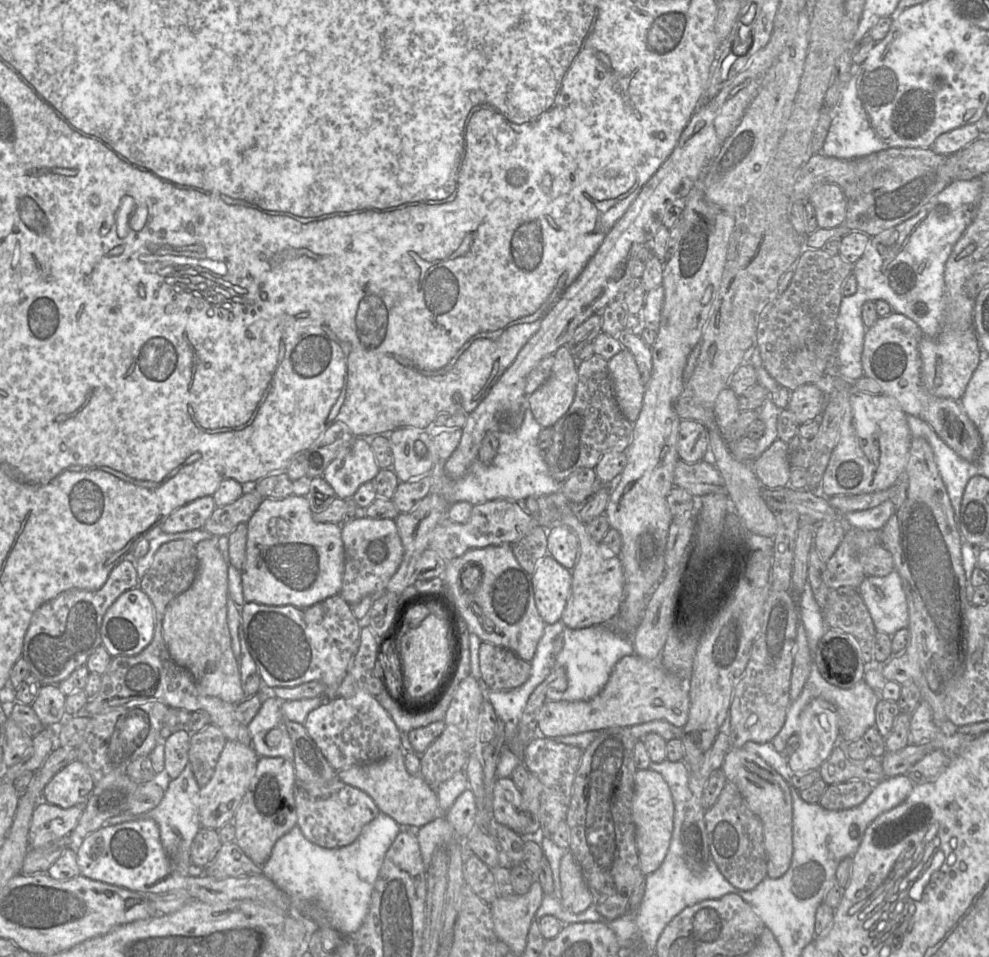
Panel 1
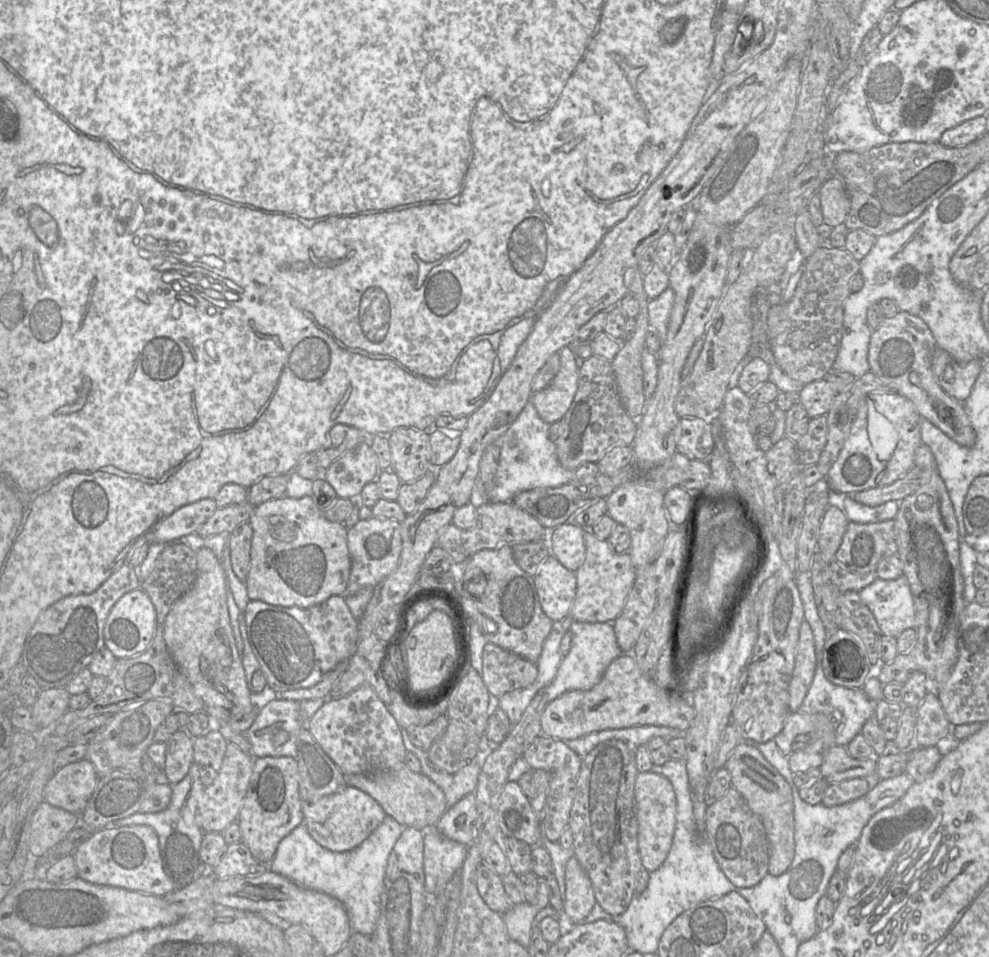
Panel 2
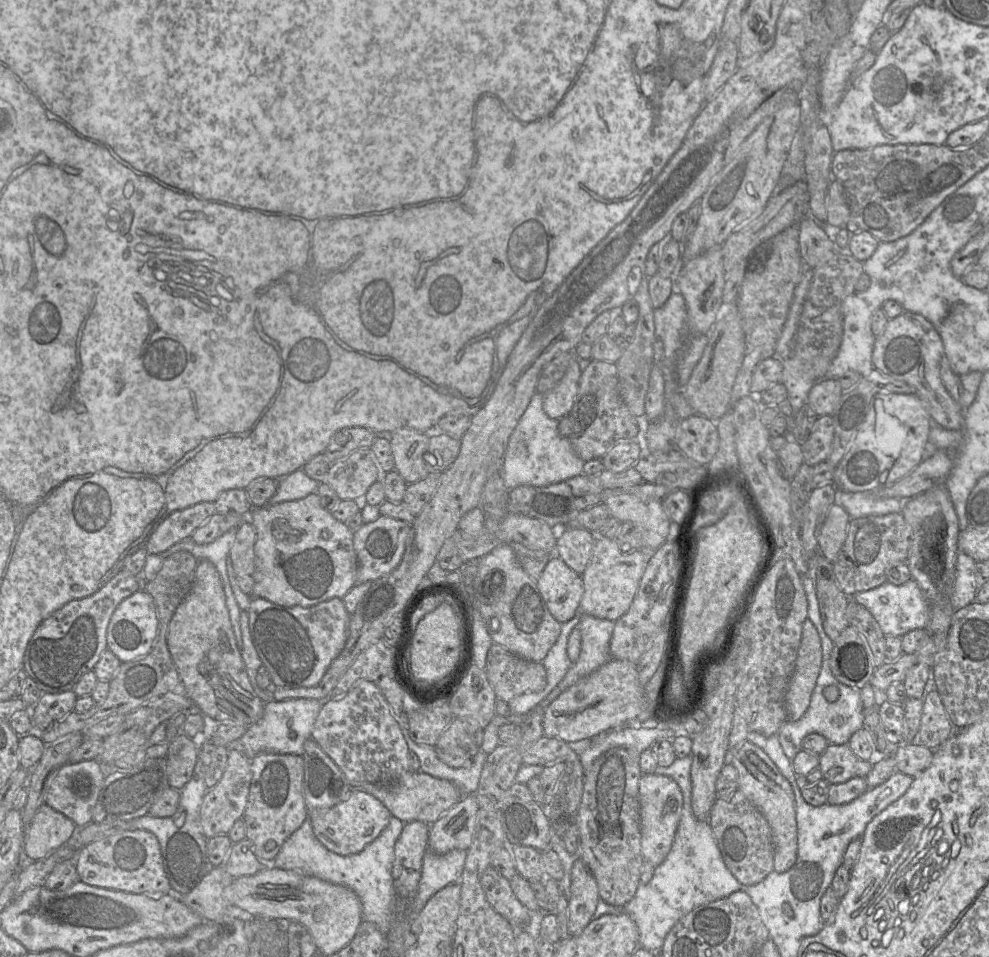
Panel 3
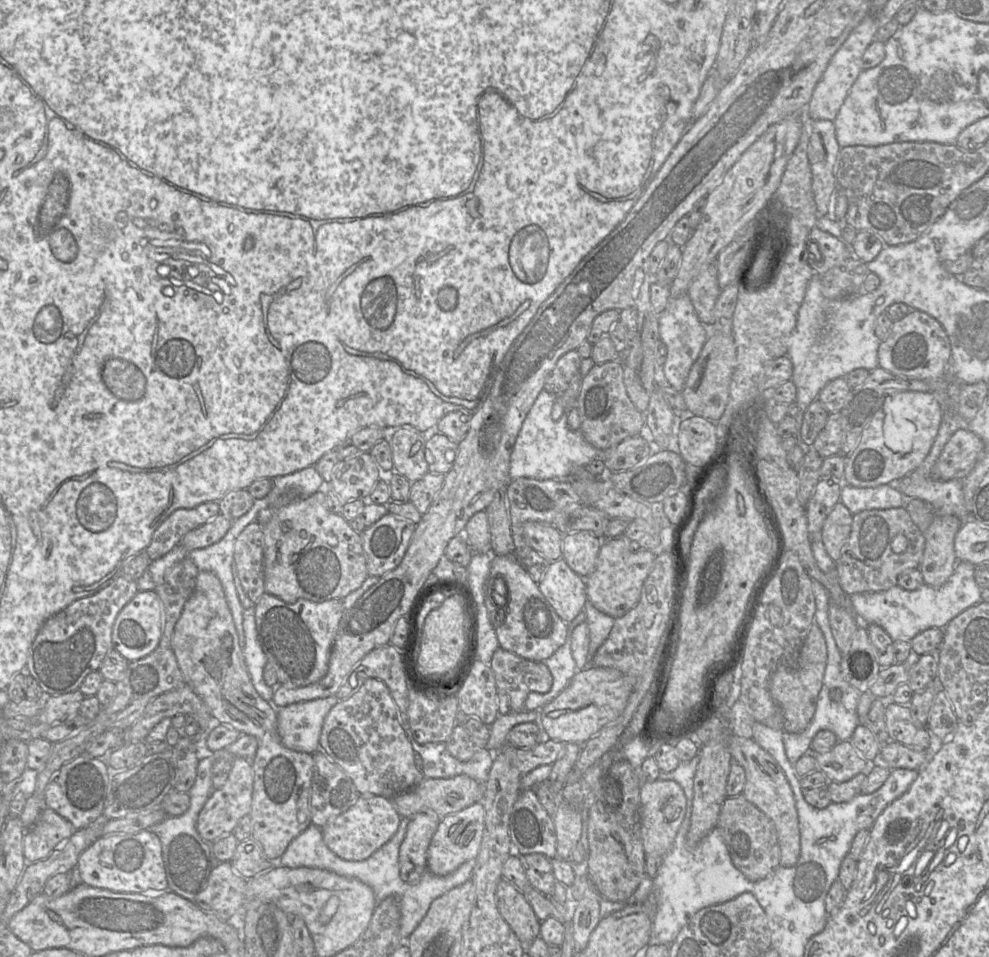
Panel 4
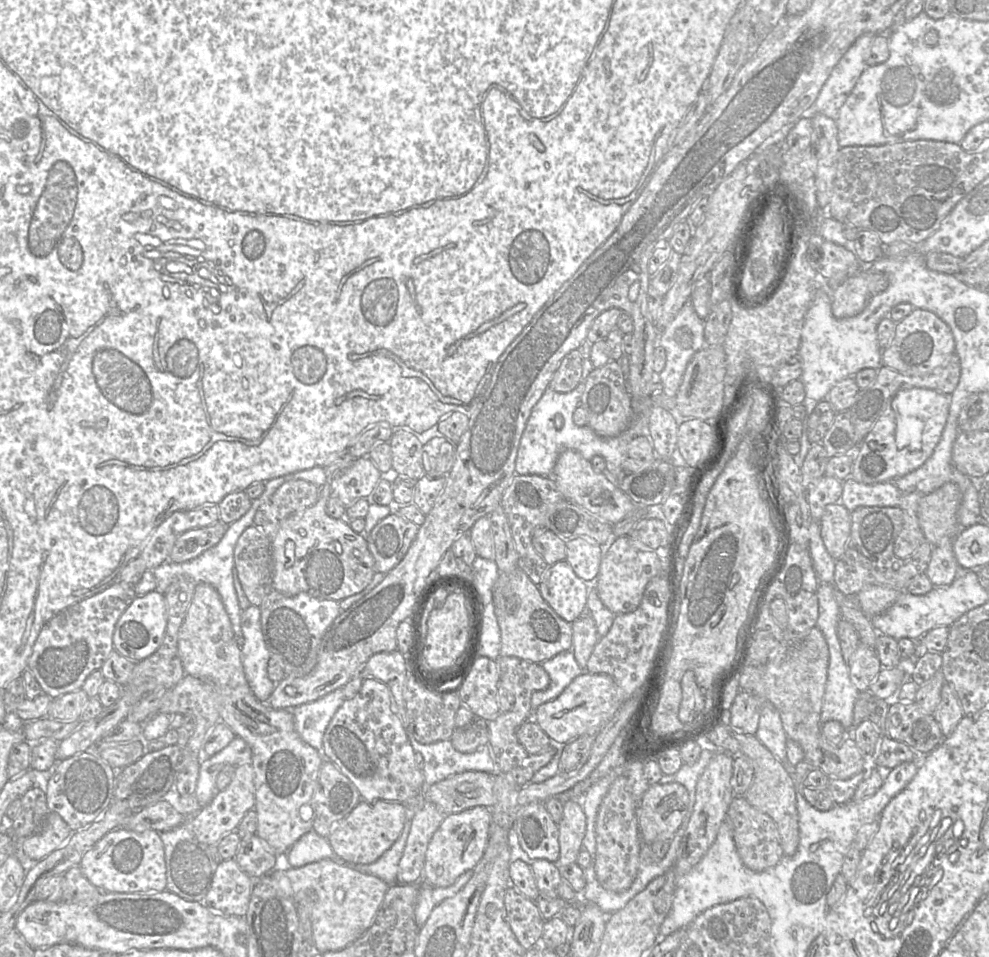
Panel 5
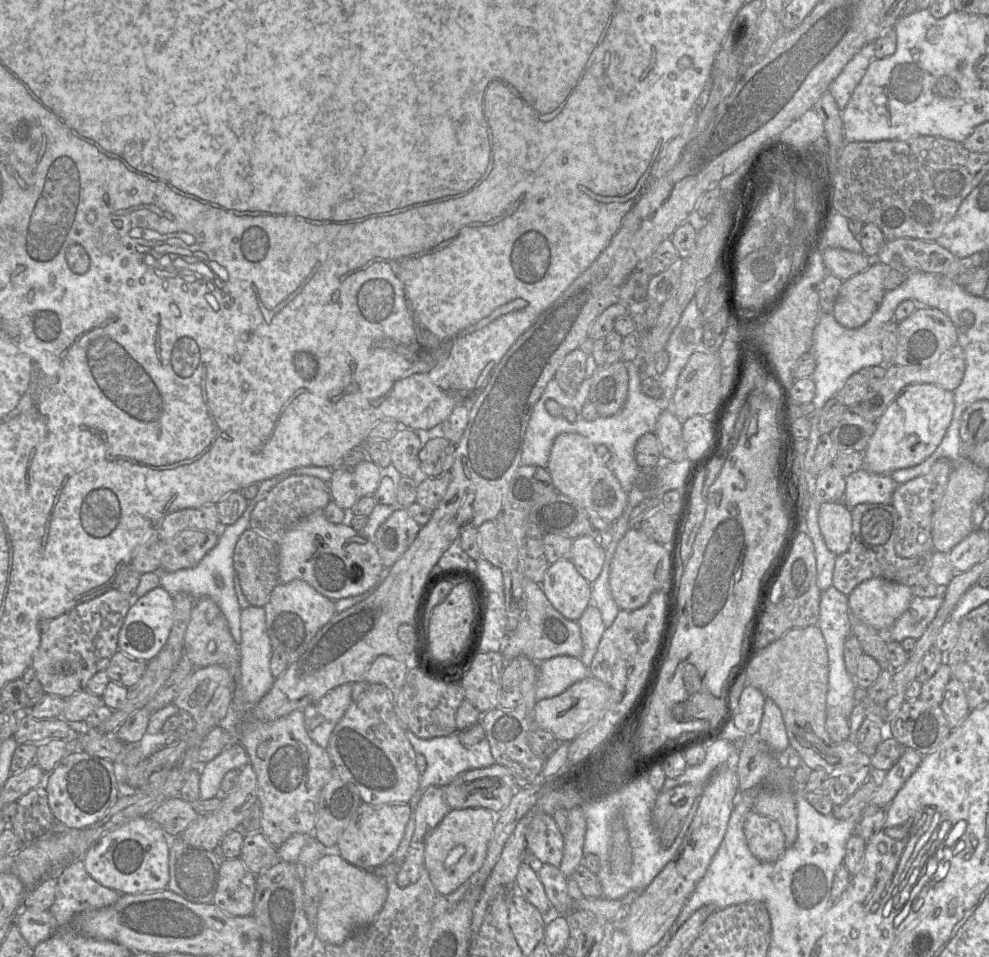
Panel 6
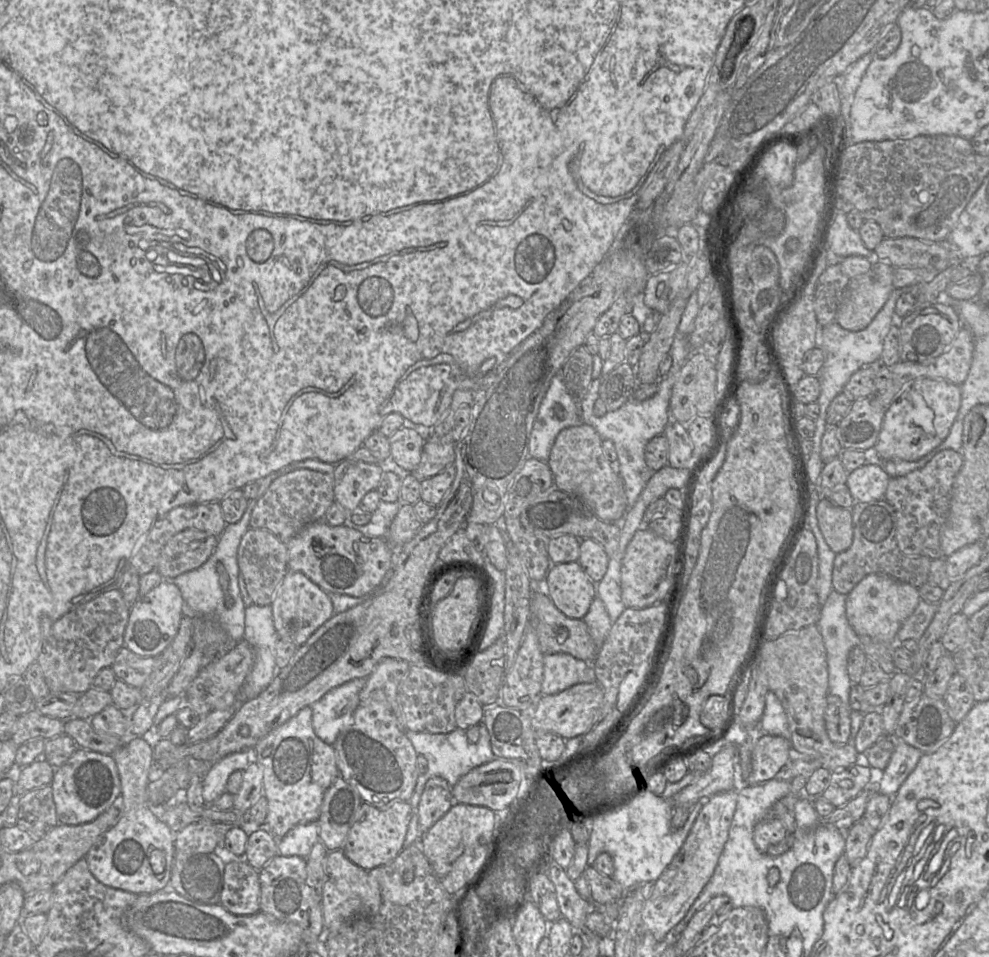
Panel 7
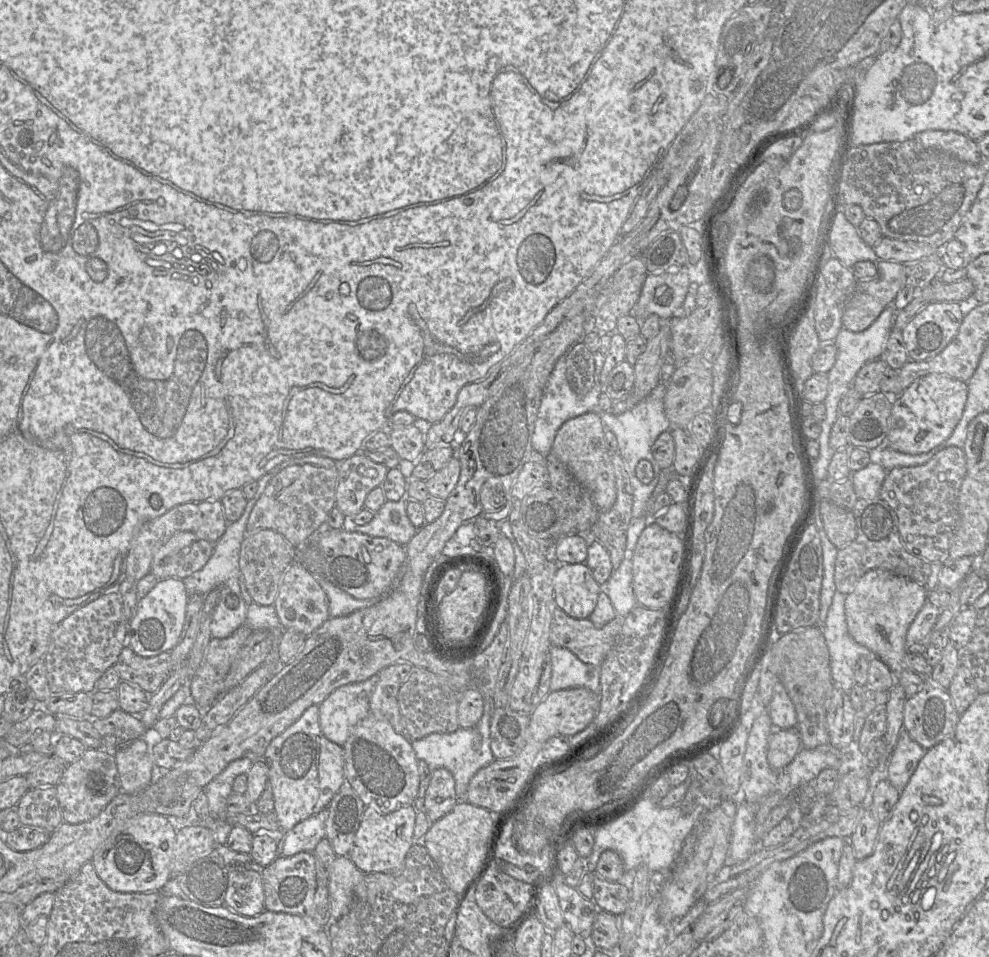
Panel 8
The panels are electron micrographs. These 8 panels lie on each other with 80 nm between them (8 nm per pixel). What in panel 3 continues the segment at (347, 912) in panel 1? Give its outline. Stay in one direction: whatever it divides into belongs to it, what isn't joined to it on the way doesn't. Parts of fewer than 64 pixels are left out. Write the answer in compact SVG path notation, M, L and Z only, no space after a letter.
M391 816L387 827L362 851L351 855L339 855L321 844L314 834L311 820L307 818L302 826L283 843L279 854L273 860L273 866L350 888L361 900L363 921L374 923L382 933L388 935L393 927L395 905L392 878L394 846L404 824L400 819Z

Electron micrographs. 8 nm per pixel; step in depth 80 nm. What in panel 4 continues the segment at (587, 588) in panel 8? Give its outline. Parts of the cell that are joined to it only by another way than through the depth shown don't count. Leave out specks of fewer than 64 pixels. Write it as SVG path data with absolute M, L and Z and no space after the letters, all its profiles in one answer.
M564 558L550 562L538 587L567 624L584 609L587 601L586 581L568 566Z

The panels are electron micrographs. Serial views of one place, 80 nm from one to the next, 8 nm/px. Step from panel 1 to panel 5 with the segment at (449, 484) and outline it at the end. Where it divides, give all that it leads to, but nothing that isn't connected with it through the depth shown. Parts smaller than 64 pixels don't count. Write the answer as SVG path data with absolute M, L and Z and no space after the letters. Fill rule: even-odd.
M584 380L581 381L576 388L570 392L559 393L548 387L542 397L532 408L532 412L526 423L526 427L521 436L516 462L515 462L515 474L517 475L539 475L539 476L552 476L556 461L565 449L573 449L579 452L585 459L591 462L594 456L600 455L606 461L606 468L608 475L610 475L615 481L621 474L627 474L622 472L621 465L626 458L626 452L628 445L632 439L637 436L648 434L648 405L640 404L639 407L635 407L639 411L637 422L623 431L616 437L601 437L597 435L589 426L577 426L573 421L573 413L580 405L581 398L585 389ZM557 414L563 416L563 425L560 429L557 429L554 423L554 418Z

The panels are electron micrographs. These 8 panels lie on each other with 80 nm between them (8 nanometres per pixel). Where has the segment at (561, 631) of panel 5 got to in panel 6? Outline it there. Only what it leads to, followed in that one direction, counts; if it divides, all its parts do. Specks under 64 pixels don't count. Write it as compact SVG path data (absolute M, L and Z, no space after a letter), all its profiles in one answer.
M525 578L526 606L517 627L505 638L501 653L506 662L524 655L535 662L561 655L580 658L583 652L583 642L577 621L564 617L557 611L546 597L541 585Z

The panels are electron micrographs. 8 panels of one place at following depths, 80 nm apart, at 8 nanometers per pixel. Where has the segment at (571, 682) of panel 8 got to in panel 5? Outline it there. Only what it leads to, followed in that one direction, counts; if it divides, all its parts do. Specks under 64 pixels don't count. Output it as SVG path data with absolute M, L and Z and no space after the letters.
M572 649L560 652L540 664L548 673L550 683L546 689L532 693L531 706L534 710L539 705L557 698L574 678L587 671L579 666Z

